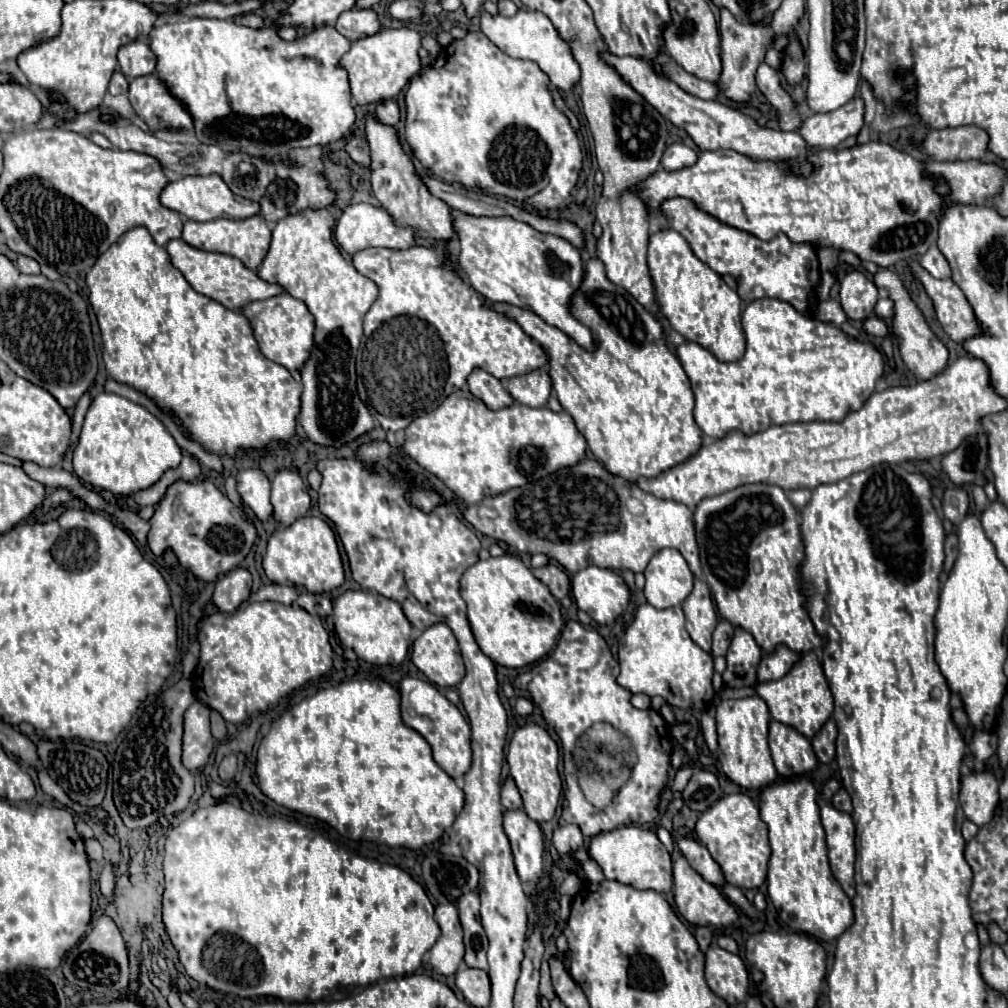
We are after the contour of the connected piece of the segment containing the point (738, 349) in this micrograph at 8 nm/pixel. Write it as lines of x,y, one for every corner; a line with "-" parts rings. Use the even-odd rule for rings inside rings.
664,229
650,237
648,267
656,287
660,313
668,319
674,331
678,331
686,341
708,349
718,361
738,361
744,355
746,335
742,329
742,301
738,293
692,253
680,233

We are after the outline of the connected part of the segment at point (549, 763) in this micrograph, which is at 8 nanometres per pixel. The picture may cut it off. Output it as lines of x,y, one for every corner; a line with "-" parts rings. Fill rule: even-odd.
526,723
514,731
514,735
510,739
506,761
510,767
510,775
516,781
516,787
522,795
524,811
528,813
530,819
534,819
538,823
550,821
554,817
560,795
562,795
562,779
558,773
558,759
560,759
558,743
538,723

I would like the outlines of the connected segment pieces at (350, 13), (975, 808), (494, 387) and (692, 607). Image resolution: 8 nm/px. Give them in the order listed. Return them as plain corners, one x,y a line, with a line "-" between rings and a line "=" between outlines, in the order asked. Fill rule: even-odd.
348,9
336,21
336,31
342,33
348,41
362,39
380,29
378,15
372,9
=
990,771
970,773
962,779
960,805
964,815
978,827
990,823
998,807
998,781
=
474,369
470,373
468,387
470,387
470,393
476,399
484,401
486,407
490,407
490,409
502,409
502,407
508,407
514,403
510,393
502,387
502,383
494,375
486,373
484,369
=
694,579
694,591
682,603
686,615
686,631
696,645
700,645
706,653
710,653
712,631
716,627
716,611
710,597
710,589
704,581

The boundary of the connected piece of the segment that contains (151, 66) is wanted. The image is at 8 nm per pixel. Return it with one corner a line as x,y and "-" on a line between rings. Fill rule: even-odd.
134,41
118,51
118,63
122,73
130,79
150,75
156,69
156,55
152,53
150,45
144,41

